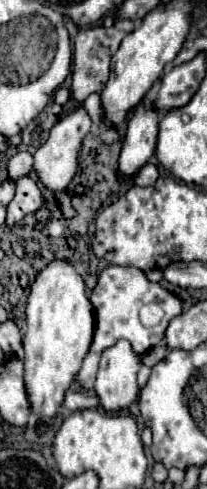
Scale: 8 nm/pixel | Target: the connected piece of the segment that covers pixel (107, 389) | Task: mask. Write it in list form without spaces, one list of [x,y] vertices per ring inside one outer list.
[[[119,340],[103,352],[95,380],[95,394],[105,412],[129,408],[137,400],[139,368],[141,356],[135,354],[125,340]]]

